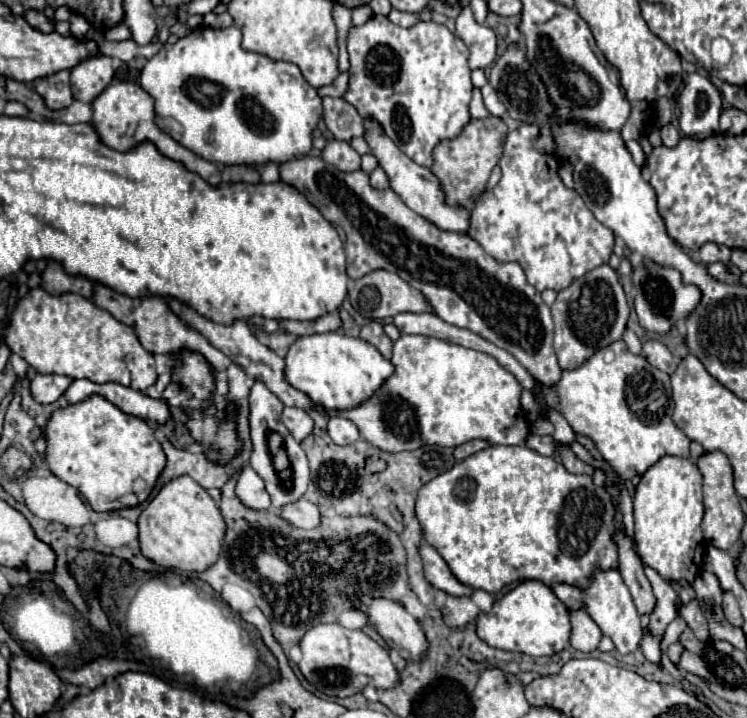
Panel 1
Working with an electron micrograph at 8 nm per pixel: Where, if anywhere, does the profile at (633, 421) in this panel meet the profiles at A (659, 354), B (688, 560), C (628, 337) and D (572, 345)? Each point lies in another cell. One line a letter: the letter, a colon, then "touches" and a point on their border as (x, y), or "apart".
A: touches (655, 366)
B: touches (665, 456)
C: touches (628, 348)
D: touches (581, 364)

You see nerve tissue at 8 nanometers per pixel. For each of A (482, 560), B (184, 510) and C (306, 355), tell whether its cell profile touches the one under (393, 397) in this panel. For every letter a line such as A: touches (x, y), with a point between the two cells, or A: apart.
A: touches (508, 444)
B: apart
C: touches (367, 398)

